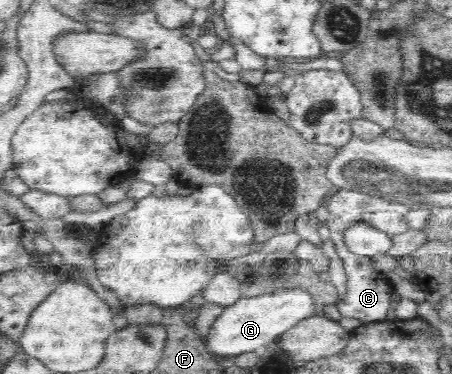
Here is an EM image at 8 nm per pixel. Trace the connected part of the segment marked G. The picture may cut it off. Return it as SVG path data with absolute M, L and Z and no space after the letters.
M286 287L276 294L264 294L256 298L241 298L228 306L223 314L210 326L205 340L207 350L220 358L236 358L250 352L261 352L279 339L289 328L304 319L319 314L312 296L300 288Z

